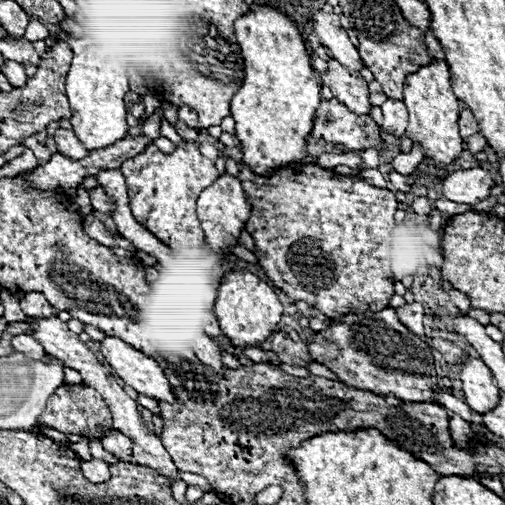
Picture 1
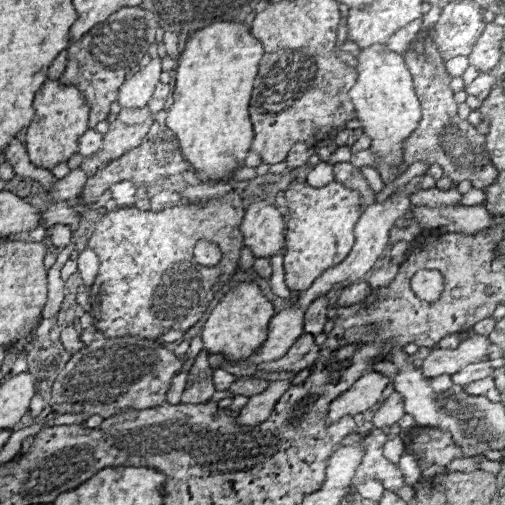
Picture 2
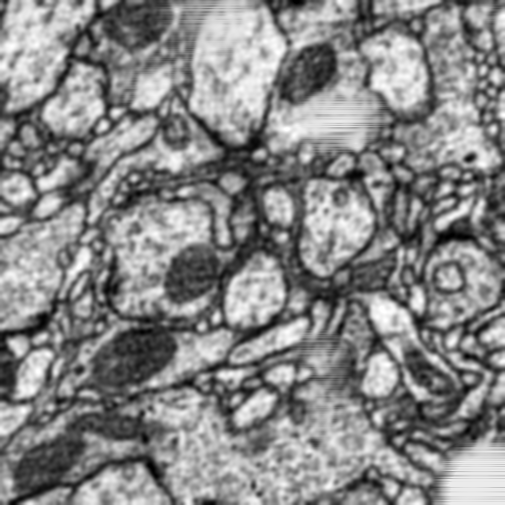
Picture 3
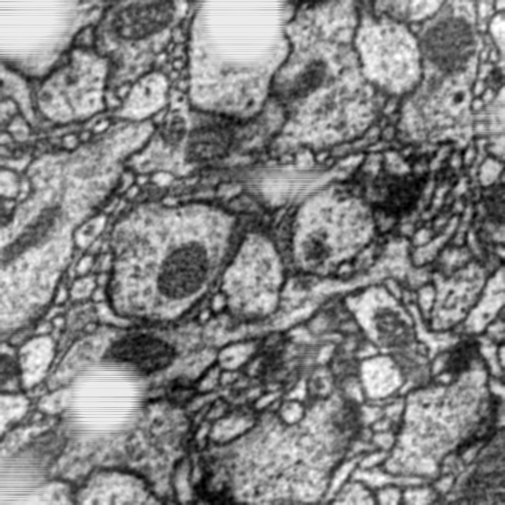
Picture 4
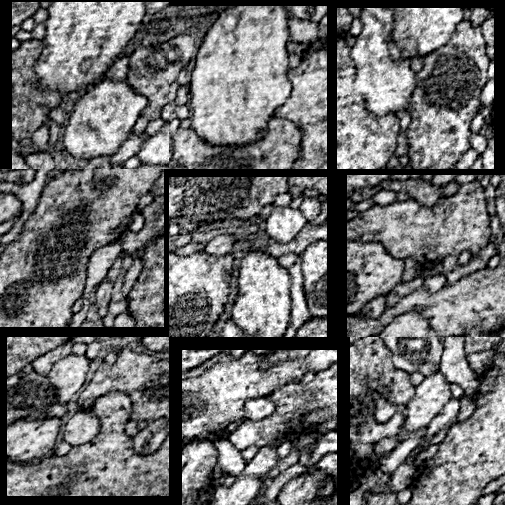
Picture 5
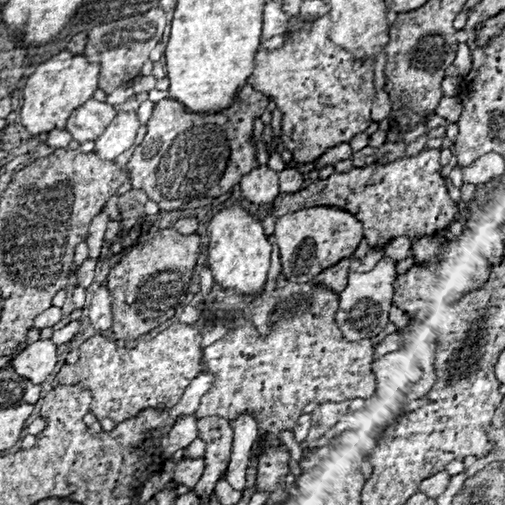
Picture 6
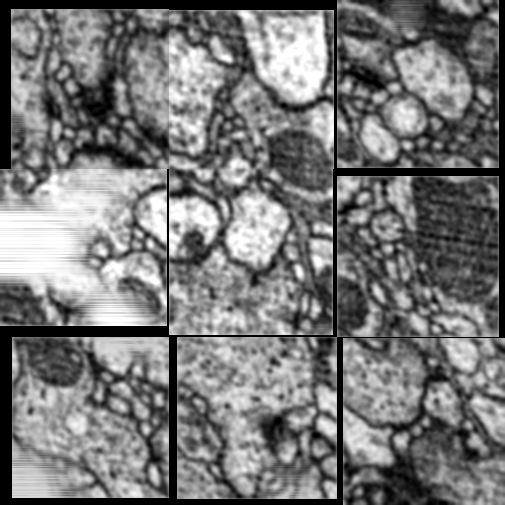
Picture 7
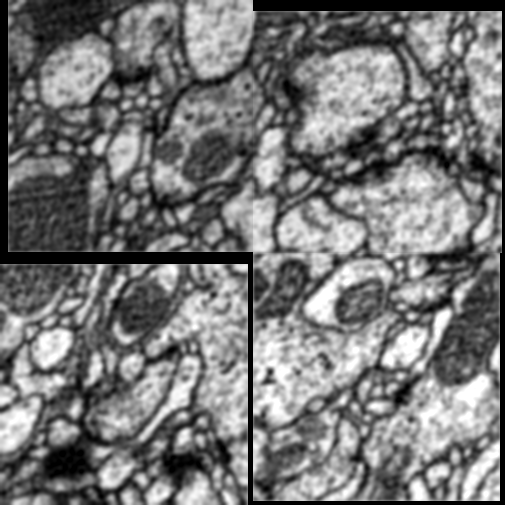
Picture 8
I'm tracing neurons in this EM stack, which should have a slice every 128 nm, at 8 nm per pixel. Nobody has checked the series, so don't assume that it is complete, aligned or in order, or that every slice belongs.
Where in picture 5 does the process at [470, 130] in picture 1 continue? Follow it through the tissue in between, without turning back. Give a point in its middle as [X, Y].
[42, 163]

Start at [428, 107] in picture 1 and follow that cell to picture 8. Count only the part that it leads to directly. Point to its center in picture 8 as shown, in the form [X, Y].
[71, 76]

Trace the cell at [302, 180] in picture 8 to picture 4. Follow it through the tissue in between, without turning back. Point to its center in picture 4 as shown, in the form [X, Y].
[305, 161]

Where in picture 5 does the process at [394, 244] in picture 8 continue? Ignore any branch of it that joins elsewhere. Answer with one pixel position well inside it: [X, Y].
[459, 224]

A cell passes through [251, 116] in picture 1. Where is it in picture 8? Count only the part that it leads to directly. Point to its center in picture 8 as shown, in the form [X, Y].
[226, 5]

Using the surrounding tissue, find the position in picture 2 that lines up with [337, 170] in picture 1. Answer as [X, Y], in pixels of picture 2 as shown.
[149, 201]

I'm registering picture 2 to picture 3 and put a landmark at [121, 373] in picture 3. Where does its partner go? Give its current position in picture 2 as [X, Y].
[108, 387]

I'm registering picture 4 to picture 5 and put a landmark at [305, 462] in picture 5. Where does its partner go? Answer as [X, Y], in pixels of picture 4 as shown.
[272, 414]

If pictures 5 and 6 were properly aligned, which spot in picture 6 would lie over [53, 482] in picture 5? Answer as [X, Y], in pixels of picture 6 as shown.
[18, 475]

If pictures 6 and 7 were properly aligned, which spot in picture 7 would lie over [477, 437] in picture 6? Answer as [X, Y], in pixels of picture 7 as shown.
[43, 434]

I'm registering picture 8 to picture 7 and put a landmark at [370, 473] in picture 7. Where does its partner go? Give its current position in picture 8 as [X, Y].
[134, 483]

